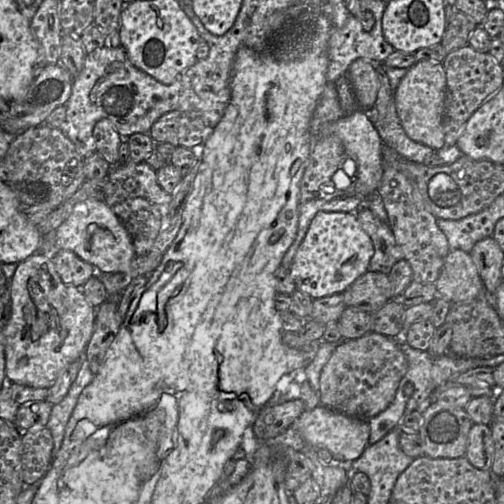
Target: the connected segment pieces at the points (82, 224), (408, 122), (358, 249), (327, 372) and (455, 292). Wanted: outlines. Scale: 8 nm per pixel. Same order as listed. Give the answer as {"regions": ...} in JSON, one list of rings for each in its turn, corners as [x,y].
{"regions":[[[[90,198],[77,203],[69,217],[54,231],[54,249],[74,252],[82,260],[91,264],[96,272],[126,273],[136,254],[131,238],[122,222],[101,198]]],[[[431,60],[415,62],[394,91],[396,111],[406,134],[433,151],[438,151],[446,144],[443,128],[445,97],[446,73],[443,63]]],[[[319,211],[311,220],[300,243],[289,274],[296,288],[312,299],[343,293],[355,280],[368,271],[374,246],[356,215],[341,211]]],[[[371,331],[359,338],[345,340],[332,352],[320,376],[320,404],[349,417],[369,420],[393,401],[399,383],[408,369],[406,355],[394,338]]],[[[450,250],[435,282],[437,296],[450,303],[470,302],[484,289],[470,253]]]]}

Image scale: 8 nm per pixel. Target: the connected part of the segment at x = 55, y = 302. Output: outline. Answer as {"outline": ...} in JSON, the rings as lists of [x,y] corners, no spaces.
{"outline":[[[39,250],[17,263],[8,287],[12,303],[11,315],[3,329],[7,382],[48,389],[69,364],[85,359],[84,351],[95,328],[96,308],[89,304],[81,288],[61,280],[49,251]]]}

